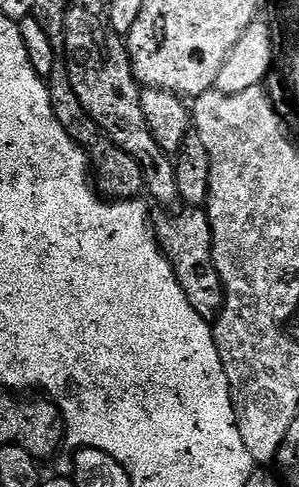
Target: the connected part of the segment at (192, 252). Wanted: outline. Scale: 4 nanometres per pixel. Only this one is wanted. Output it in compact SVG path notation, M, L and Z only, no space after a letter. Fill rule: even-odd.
M182 207L175 217L170 217L162 226L157 226L156 240L169 259L170 266L174 268L174 274L184 295L188 295L192 311L196 311L196 315L208 322L217 321L226 302L226 292L220 279L220 271L216 271L210 221L205 212L198 207Z

